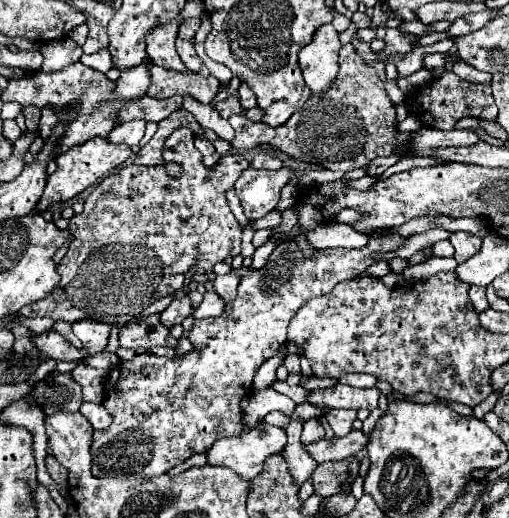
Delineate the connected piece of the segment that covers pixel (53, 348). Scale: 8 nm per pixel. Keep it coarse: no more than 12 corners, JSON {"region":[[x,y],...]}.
{"region":[[57,331],[33,335],[33,343],[57,361],[83,361]]}

